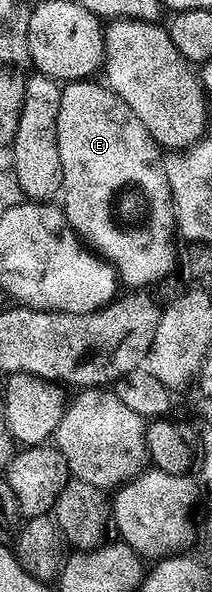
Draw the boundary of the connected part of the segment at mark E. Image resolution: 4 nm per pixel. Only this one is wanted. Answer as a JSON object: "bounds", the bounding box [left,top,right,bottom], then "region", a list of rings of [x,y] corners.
{"bounds":[57,78,178,290],"region":[[[89,78],[74,80],[61,90],[57,119],[61,163],[59,204],[74,233],[113,266],[120,283],[130,284],[133,290],[145,290],[148,284],[157,284],[164,276],[174,274],[178,267],[177,219],[173,216],[171,190],[162,167],[163,152],[151,134],[147,134],[143,122],[131,114],[127,102],[120,100],[104,83],[93,82]]]}

